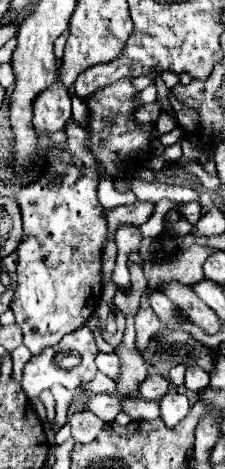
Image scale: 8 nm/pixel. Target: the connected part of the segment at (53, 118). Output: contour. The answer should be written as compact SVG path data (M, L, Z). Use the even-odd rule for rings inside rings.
M57 81L53 87L41 91L33 101L33 125L39 131L63 129L71 119L71 95L69 89Z

